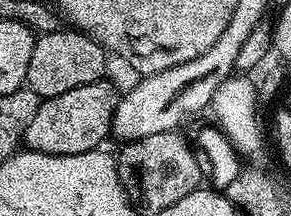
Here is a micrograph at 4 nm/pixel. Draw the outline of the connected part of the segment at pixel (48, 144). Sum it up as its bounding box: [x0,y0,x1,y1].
[25,80,120,156]

